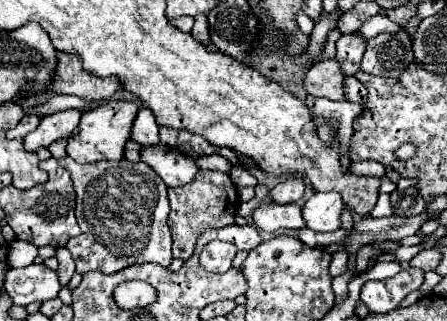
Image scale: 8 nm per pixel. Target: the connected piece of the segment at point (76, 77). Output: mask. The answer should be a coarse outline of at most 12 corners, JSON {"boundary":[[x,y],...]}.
{"boundary":[[59,52],[53,92],[101,102],[121,88],[83,68],[79,54]]}

